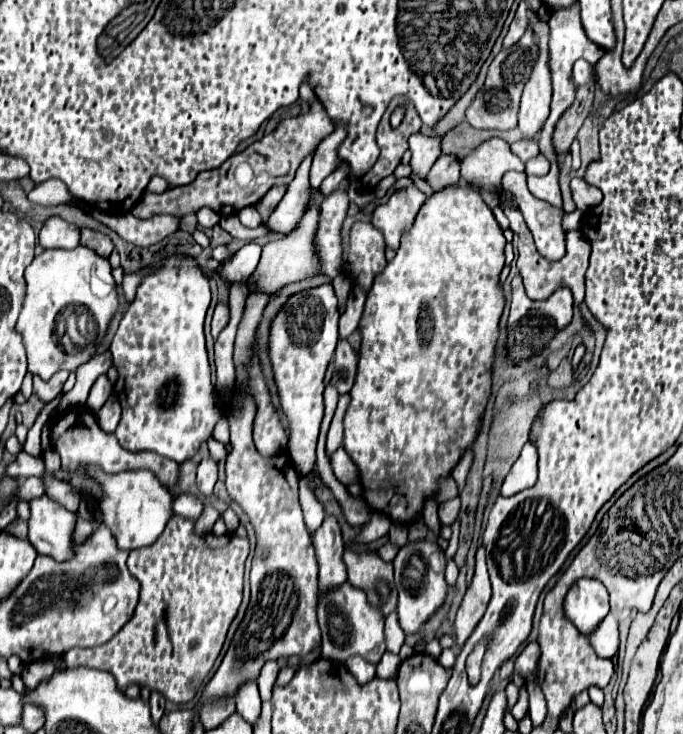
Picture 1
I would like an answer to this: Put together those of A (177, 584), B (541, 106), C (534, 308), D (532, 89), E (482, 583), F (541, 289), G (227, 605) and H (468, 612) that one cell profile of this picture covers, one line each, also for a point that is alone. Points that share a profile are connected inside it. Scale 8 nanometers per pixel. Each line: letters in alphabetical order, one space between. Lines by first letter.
A G
B D
C
E H
F

